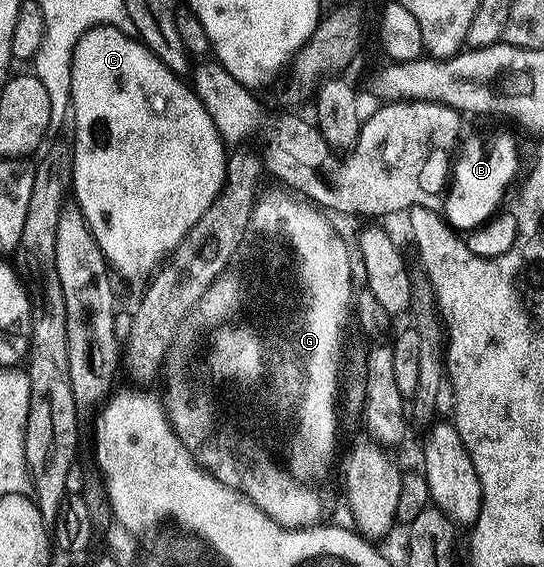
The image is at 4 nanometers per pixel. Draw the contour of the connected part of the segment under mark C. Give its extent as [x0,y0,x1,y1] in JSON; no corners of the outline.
[70,28,229,280]

